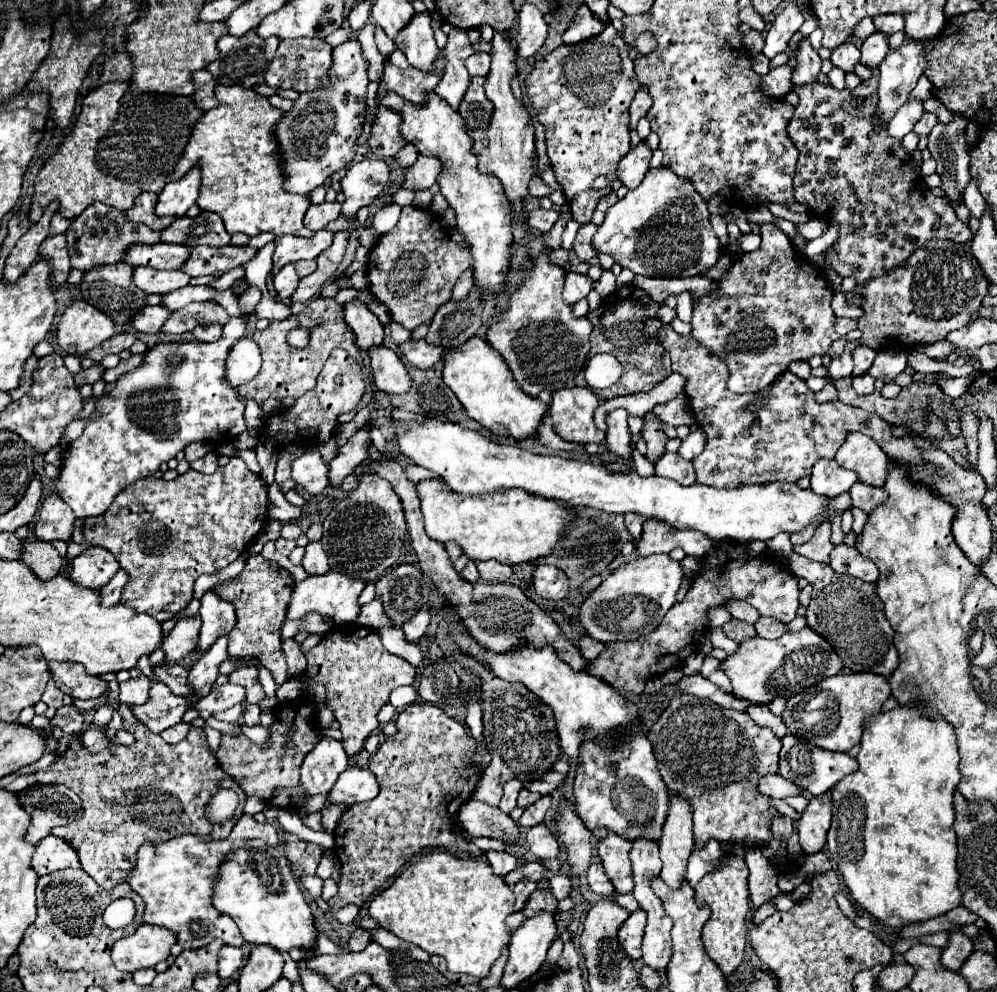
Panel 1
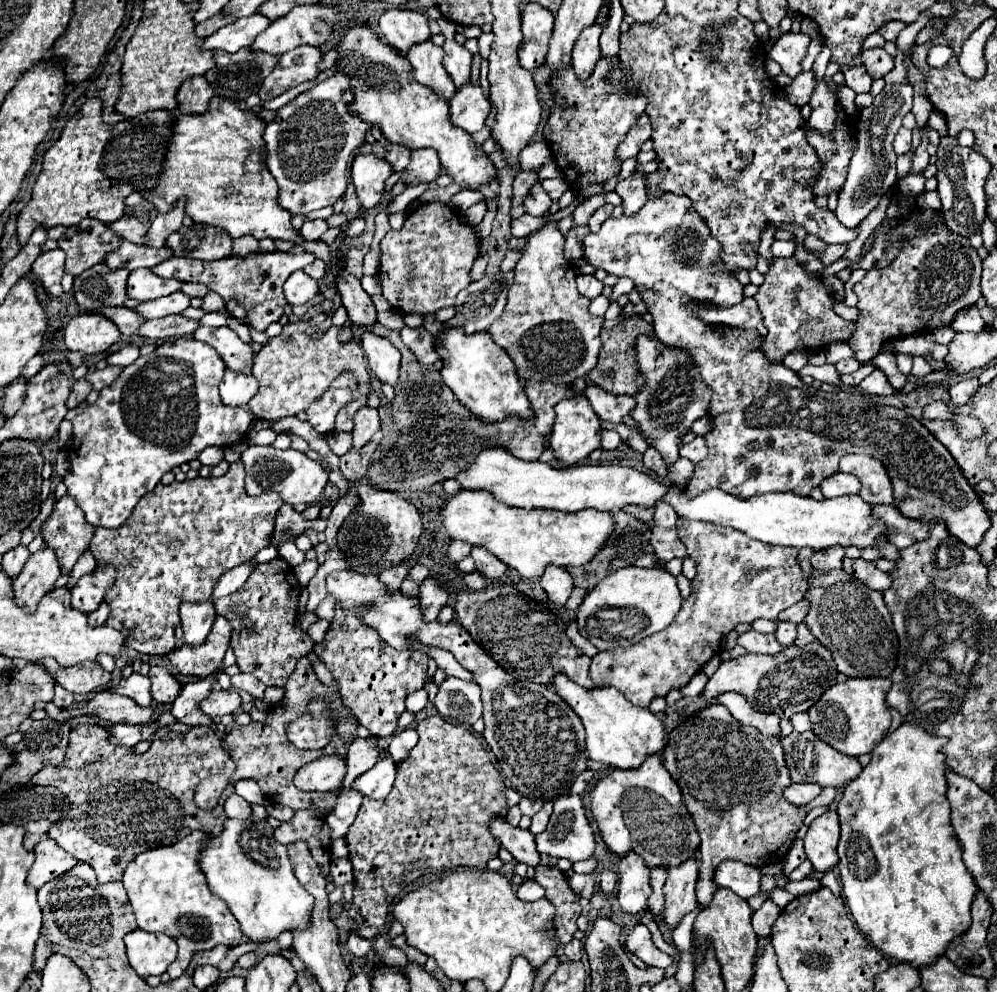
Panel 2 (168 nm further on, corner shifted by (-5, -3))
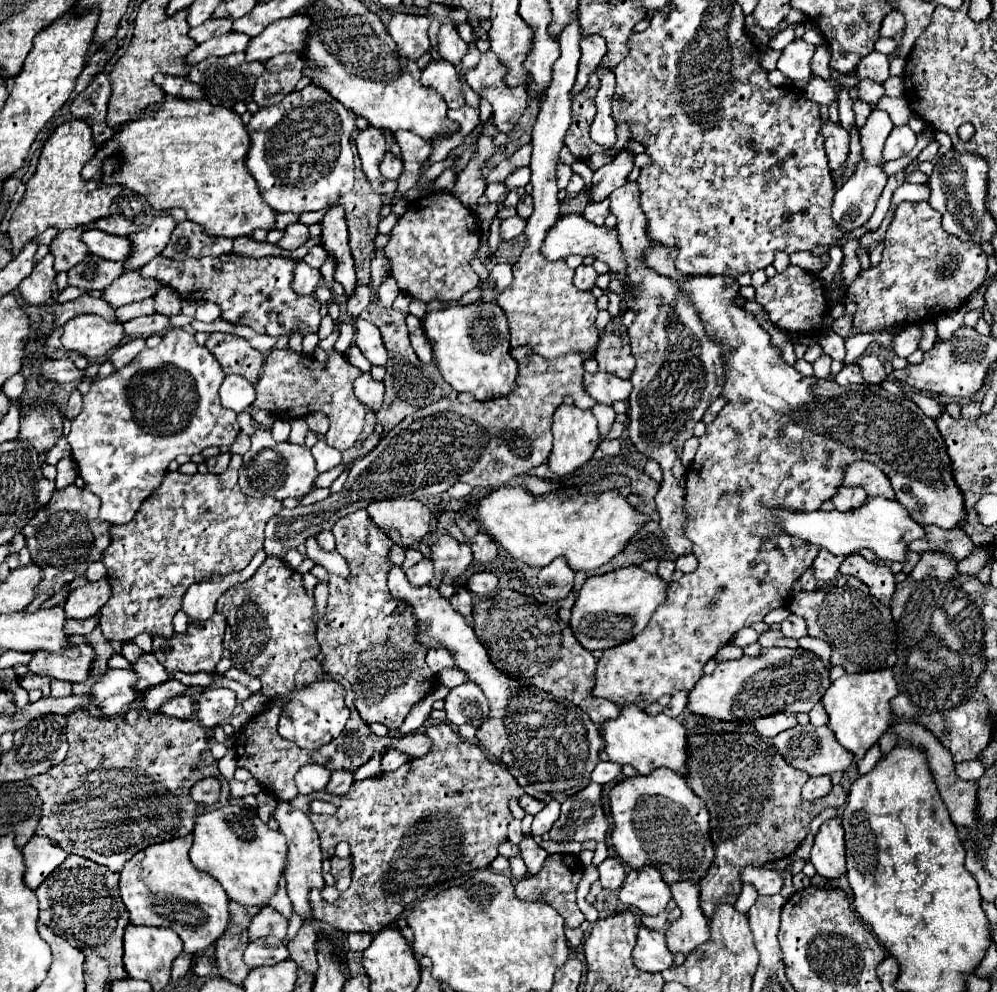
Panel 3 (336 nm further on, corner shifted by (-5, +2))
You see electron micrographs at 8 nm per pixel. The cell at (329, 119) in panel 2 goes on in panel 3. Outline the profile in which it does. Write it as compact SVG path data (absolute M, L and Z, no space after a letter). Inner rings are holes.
M307 85L305 89L293 91L287 95L281 103L259 109L251 121L249 121L249 135L251 135L251 149L247 155L247 169L259 183L259 191L263 201L275 209L275 211L295 211L295 213L305 213L305 211L319 211L325 207L331 207L353 189L353 151L351 151L351 133L355 131L355 121L357 115L345 109L339 101L335 101L325 89L317 85ZM305 161L335 161L335 173L329 169L329 165L319 165L317 167L307 167L303 165Z

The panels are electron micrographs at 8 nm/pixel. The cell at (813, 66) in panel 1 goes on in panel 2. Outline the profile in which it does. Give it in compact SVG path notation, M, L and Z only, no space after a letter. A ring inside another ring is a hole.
M817 80L815 92L811 98L811 108L813 108L813 114L807 120L807 126L821 134L831 134L831 130L835 130L837 112L835 112L835 94L827 86L827 82Z

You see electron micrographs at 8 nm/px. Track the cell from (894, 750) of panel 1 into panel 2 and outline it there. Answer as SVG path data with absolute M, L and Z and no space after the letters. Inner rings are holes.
M901 724L895 732L887 734L871 752L871 762L863 768L863 772L859 774L859 778L855 778L853 782L847 784L843 798L837 806L839 812L839 822L841 822L841 840L839 840L839 872L841 872L841 886L843 886L843 894L847 898L847 906L859 926L859 930L875 944L875 948L879 948L885 956L895 958L899 962L909 962L913 966L923 968L923 966L931 966L935 962L935 958L941 958L947 950L947 946L955 940L955 936L961 936L967 932L967 926L971 926L971 902L973 896L977 892L975 880L969 874L969 870L963 864L961 858L961 844L953 832L953 826L949 822L949 802L947 802L947 780L945 780L945 756L939 752L943 748L943 744L947 742L947 738L939 738L939 736L931 736L925 730L919 730L913 724Z

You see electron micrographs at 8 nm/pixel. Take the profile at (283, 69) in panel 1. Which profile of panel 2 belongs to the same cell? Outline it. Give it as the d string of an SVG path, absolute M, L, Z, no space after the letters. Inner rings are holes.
M299 46L287 54L281 54L273 72L263 82L259 98L271 100L301 82L317 78L321 58L323 52L313 46Z

